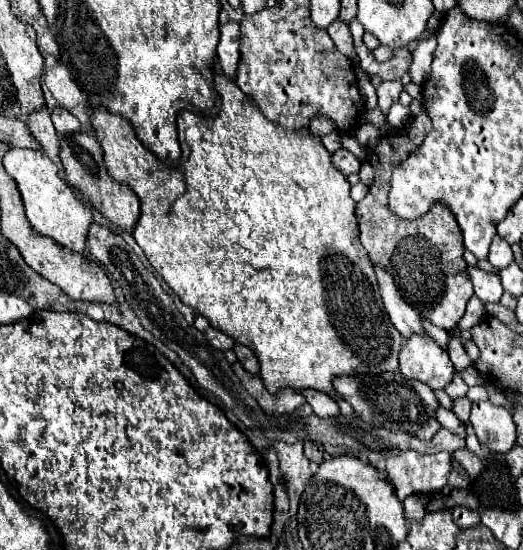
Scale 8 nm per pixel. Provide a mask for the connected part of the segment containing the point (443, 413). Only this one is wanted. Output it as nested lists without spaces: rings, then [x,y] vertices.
[[[438,406],[438,408],[436,408],[436,420],[438,420],[444,428],[448,428],[450,432],[454,432],[454,434],[458,434],[458,436],[464,438],[464,424],[454,416],[452,410],[448,410],[448,408],[444,408],[444,406]]]

